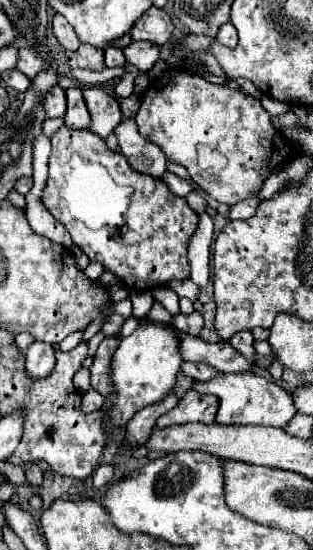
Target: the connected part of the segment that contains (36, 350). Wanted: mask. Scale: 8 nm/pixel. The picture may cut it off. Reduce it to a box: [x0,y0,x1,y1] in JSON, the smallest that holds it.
[25,341,55,379]

